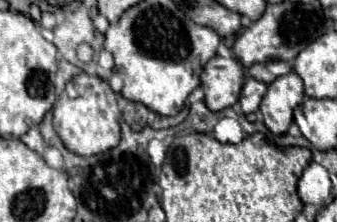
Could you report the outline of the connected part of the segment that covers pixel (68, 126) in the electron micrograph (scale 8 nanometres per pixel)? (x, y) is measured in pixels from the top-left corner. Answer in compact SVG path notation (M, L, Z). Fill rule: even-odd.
M79 73L65 85L61 95L57 97L55 109L53 109L53 127L61 137L63 145L71 153L83 155L83 157L97 155L97 153L109 151L119 143L121 127L109 105L107 91L109 91L109 85L103 79Z

